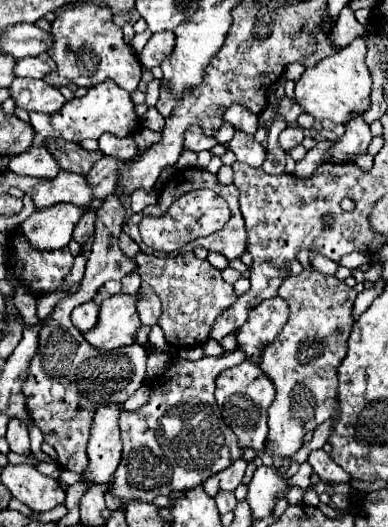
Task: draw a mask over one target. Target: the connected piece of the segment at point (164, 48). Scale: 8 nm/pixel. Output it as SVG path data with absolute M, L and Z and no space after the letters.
M171 30L157 32L151 36L147 46L143 48L141 60L147 60L149 68L161 66L161 62L173 52L173 48L175 48L175 34Z

